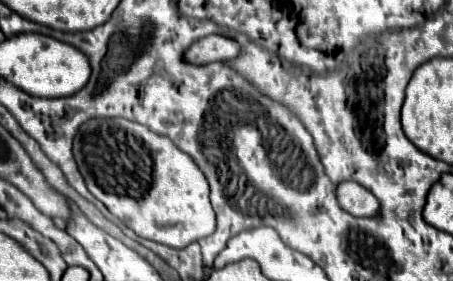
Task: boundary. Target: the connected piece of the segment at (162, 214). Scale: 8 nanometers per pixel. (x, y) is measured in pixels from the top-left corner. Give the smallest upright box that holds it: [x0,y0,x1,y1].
[72,117,216,249]

